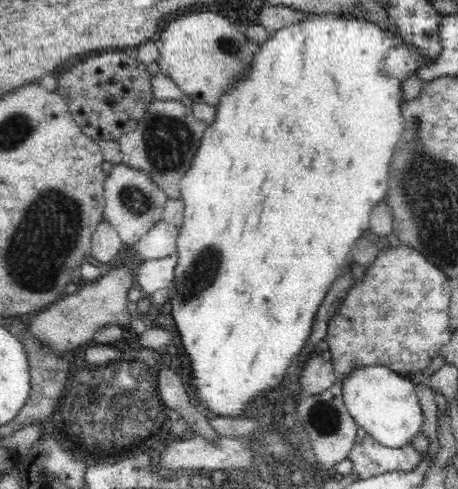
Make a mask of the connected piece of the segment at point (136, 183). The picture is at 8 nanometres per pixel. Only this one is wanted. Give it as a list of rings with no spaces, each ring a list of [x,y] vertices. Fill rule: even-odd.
[[[122,163],[113,165],[106,176],[103,197],[103,221],[116,231],[123,244],[130,247],[136,247],[137,242],[163,218],[165,202],[168,199],[166,193],[155,186],[145,172],[128,168]]]

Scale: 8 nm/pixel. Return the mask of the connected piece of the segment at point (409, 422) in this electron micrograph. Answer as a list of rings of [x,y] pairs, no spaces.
[[[382,365],[362,366],[354,370],[342,384],[343,401],[367,436],[388,448],[402,448],[423,432],[424,413],[420,404],[416,384],[410,379],[390,372]]]

